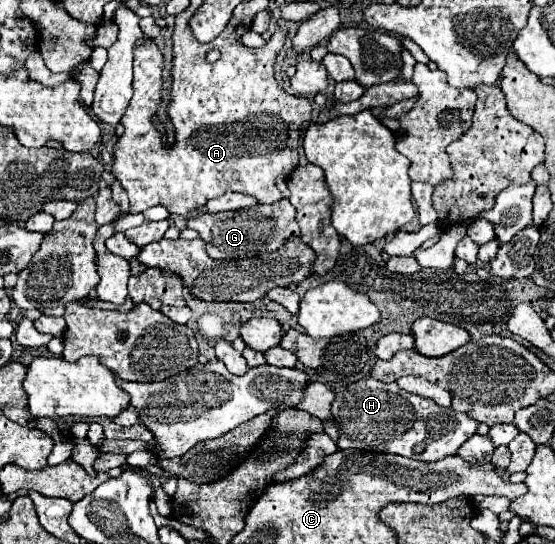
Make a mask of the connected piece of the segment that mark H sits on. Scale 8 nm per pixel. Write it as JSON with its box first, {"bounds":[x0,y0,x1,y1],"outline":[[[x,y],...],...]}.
{"bounds":[332,376,478,462],"outline":[[[366,376],[336,394],[332,418],[340,432],[340,448],[390,452],[422,462],[436,462],[456,454],[478,428],[478,422],[462,412],[442,408],[430,398],[402,390],[396,382],[386,384],[372,376]]]}

